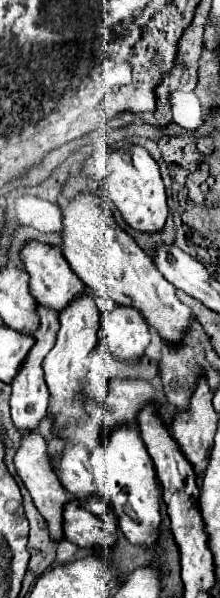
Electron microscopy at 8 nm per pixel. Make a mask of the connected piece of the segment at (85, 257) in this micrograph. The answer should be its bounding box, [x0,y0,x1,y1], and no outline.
[62,194,194,342]

